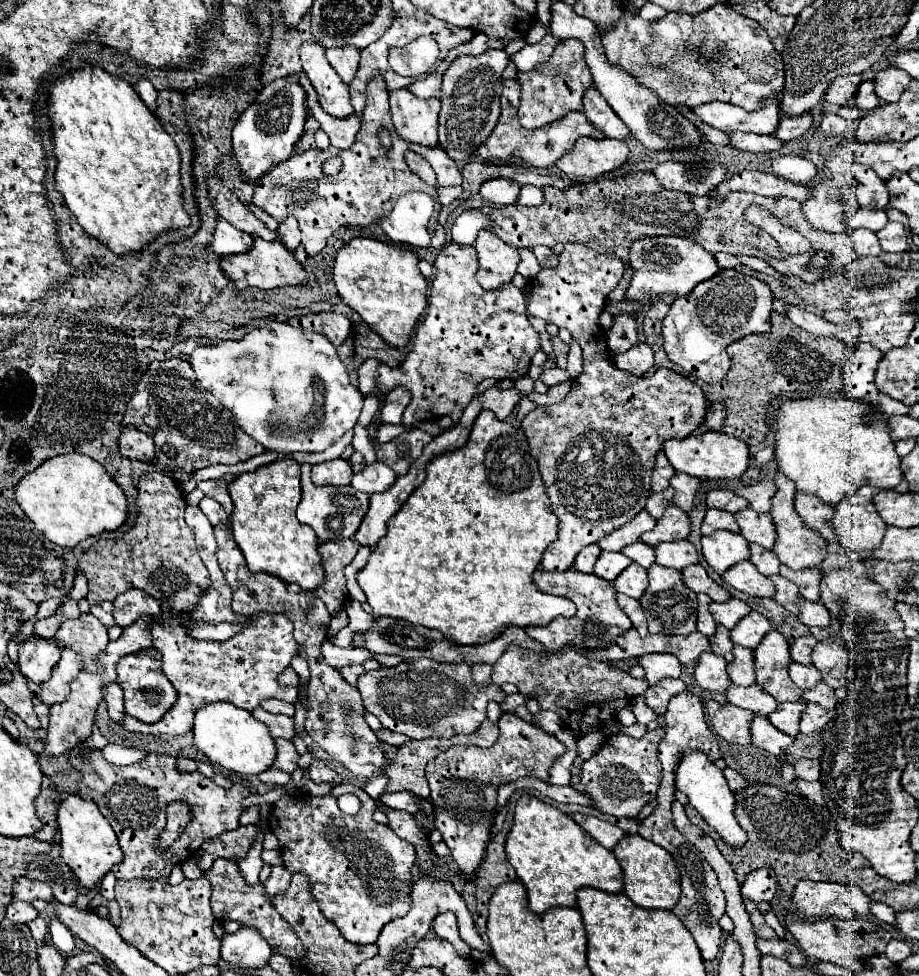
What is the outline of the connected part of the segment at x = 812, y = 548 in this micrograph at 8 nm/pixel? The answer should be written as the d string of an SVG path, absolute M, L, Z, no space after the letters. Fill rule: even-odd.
M778 472L774 478L774 484L778 490L776 490L774 500L772 500L770 516L772 516L772 522L776 526L778 538L776 538L776 544L772 546L772 552L778 556L778 560L782 564L786 564L792 570L804 570L804 568L820 566L822 560L826 558L826 540L816 530L810 530L802 522L802 518L796 514L796 510L794 510L794 494L796 494L794 482L790 478L786 478L782 472Z

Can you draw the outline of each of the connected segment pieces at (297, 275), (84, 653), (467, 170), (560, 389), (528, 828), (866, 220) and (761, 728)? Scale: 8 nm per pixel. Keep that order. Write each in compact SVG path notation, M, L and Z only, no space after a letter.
M262 238L254 240L254 248L246 254L236 254L236 256L226 256L220 262L222 272L240 288L262 288L262 290L272 290L272 288L280 288L280 286L298 286L298 284L306 284L306 270L304 266L294 258L292 252L286 250L284 244L280 242L266 242Z
M80 614L80 618L64 622L56 632L54 640L62 650L72 650L82 656L84 670L98 672L100 664L96 658L104 652L108 640L106 626L92 614Z
M470 162L462 168L462 194L460 200L474 196L482 182L490 180L490 178L516 178L518 174L528 172L524 166L516 166L516 164L486 164L486 162Z
M566 380L566 382L562 382L562 384L550 386L546 394L536 394L536 392L530 392L530 394L528 394L528 398L530 398L532 402L540 404L540 406L542 406L542 404L546 404L546 406L548 406L548 404L562 402L562 400L568 396L570 388L572 388L572 380Z
M522 796L514 810L514 826L508 832L506 838L506 858L514 866L518 880L526 886L528 892L528 904L532 912L546 912L554 906L576 906L576 892L584 886L598 888L604 892L622 892L622 868L614 856L612 850L606 850L602 844L598 844L590 834L586 834L568 814L560 812L558 808L534 798L534 796Z
M860 208L854 216L850 216L850 228L868 228L872 232L878 232L880 228L886 226L888 216L884 210L868 210Z
M762 714L754 716L754 720L750 722L750 736L752 736L752 744L758 748L764 748L766 752L774 754L774 756L782 756L786 754L786 748L794 742L792 736L780 732L778 728L774 728L770 724L770 720Z

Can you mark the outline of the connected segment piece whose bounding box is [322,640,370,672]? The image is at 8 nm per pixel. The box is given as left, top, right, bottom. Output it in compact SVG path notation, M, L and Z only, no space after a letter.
M324 642L322 644L322 654L326 658L326 662L340 672L342 666L350 666L350 664L360 664L360 662L366 662L370 658L370 652L368 650L362 650L362 648L338 648L334 646L332 642Z

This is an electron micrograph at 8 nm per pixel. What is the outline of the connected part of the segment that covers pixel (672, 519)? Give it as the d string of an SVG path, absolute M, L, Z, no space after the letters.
M668 506L666 514L656 522L654 530L642 534L642 542L656 546L660 542L672 542L672 540L686 540L690 534L690 520L684 510L678 506Z

